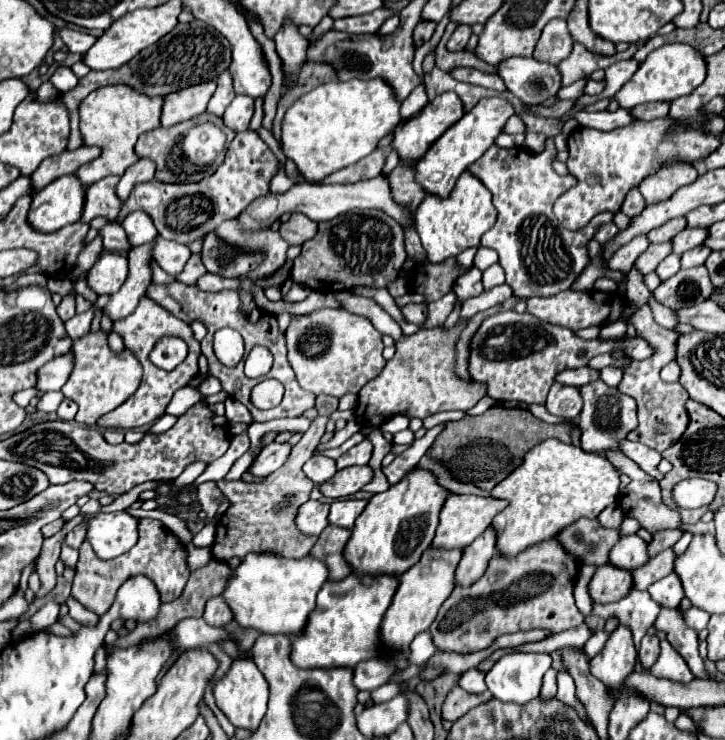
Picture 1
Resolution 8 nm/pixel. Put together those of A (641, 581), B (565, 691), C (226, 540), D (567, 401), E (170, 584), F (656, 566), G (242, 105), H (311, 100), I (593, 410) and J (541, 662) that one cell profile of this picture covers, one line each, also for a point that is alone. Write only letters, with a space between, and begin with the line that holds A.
A F
B
C
D
E
G
H
I
J

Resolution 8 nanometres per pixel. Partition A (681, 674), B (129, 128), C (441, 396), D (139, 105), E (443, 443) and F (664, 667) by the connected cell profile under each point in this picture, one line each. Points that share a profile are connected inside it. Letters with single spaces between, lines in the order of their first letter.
A F
B D
C
E

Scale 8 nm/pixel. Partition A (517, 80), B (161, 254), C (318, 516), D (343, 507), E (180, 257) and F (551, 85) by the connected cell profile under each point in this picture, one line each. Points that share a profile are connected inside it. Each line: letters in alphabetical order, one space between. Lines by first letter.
A F
B E
C
D

